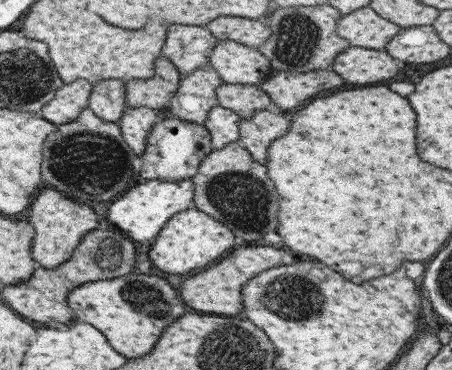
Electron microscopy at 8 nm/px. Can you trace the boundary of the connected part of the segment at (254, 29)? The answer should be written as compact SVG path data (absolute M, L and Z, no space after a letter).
M227 16L215 18L213 22L209 22L207 28L219 41L234 40L253 48L258 48L265 42L272 31L265 20L227 18Z

